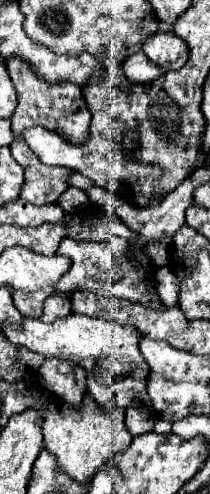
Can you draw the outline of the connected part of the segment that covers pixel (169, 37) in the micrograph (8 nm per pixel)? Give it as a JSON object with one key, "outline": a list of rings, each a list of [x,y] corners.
{"outline":[[[158,31],[144,43],[142,51],[164,71],[178,71],[188,61],[188,45],[172,31]]]}

